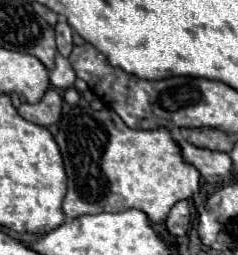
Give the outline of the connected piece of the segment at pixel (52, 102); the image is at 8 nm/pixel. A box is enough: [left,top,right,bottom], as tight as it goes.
[19,88,63,126]

